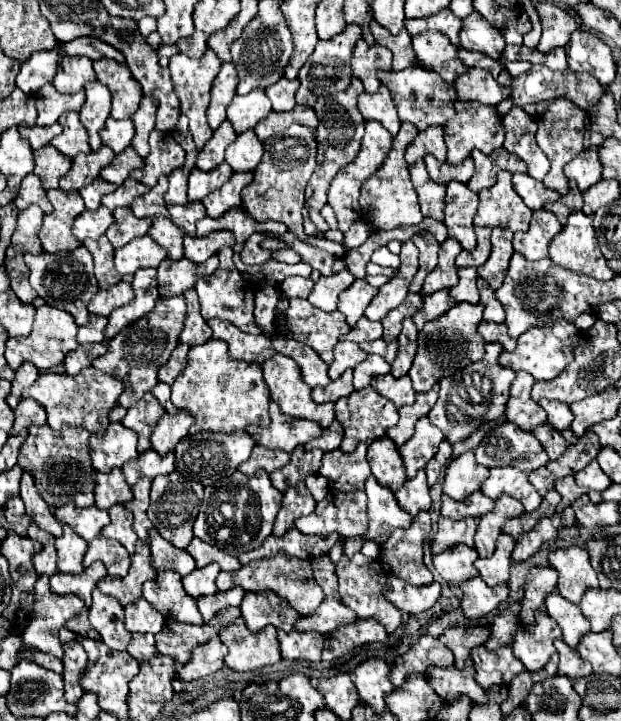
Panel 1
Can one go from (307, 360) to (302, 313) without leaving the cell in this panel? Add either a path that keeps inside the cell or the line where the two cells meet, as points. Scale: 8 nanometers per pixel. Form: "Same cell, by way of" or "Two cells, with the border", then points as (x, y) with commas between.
Two cells, with the border (277, 333), (279, 335), (290, 335), (294, 340), (306, 343), (329, 365)

